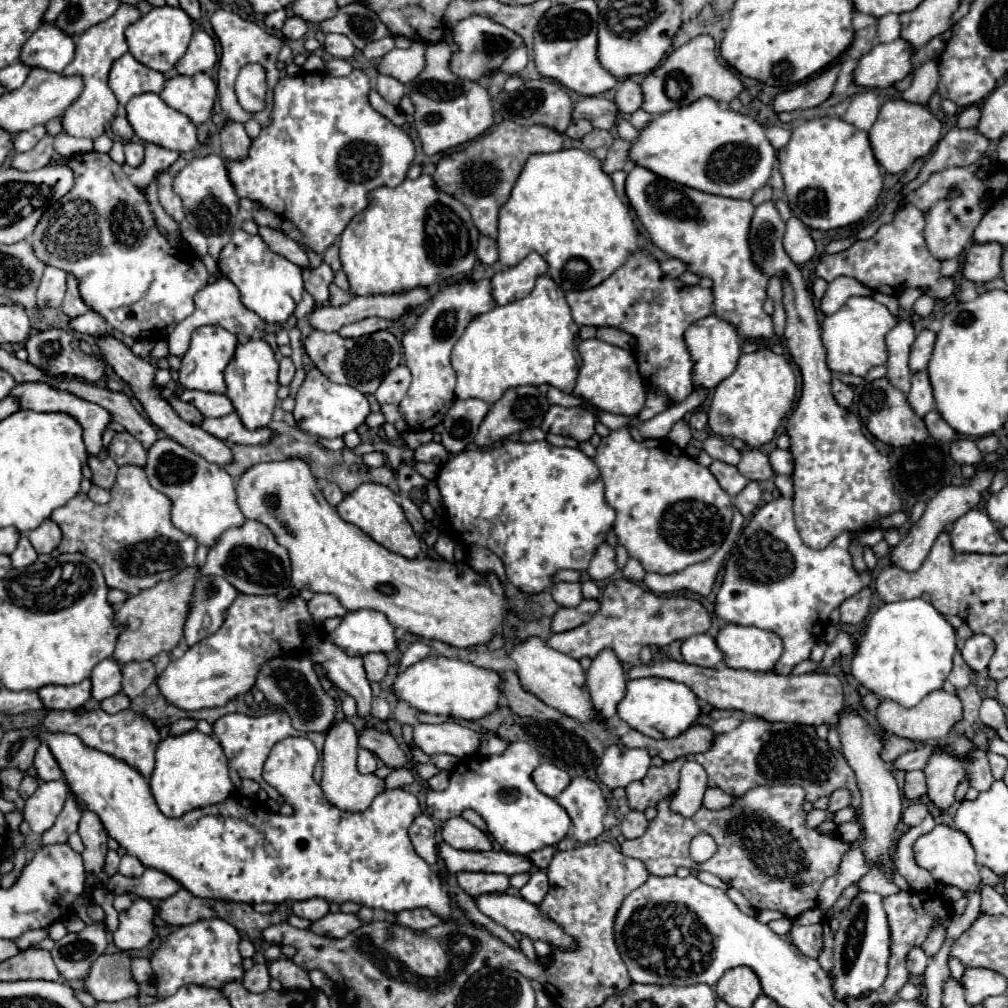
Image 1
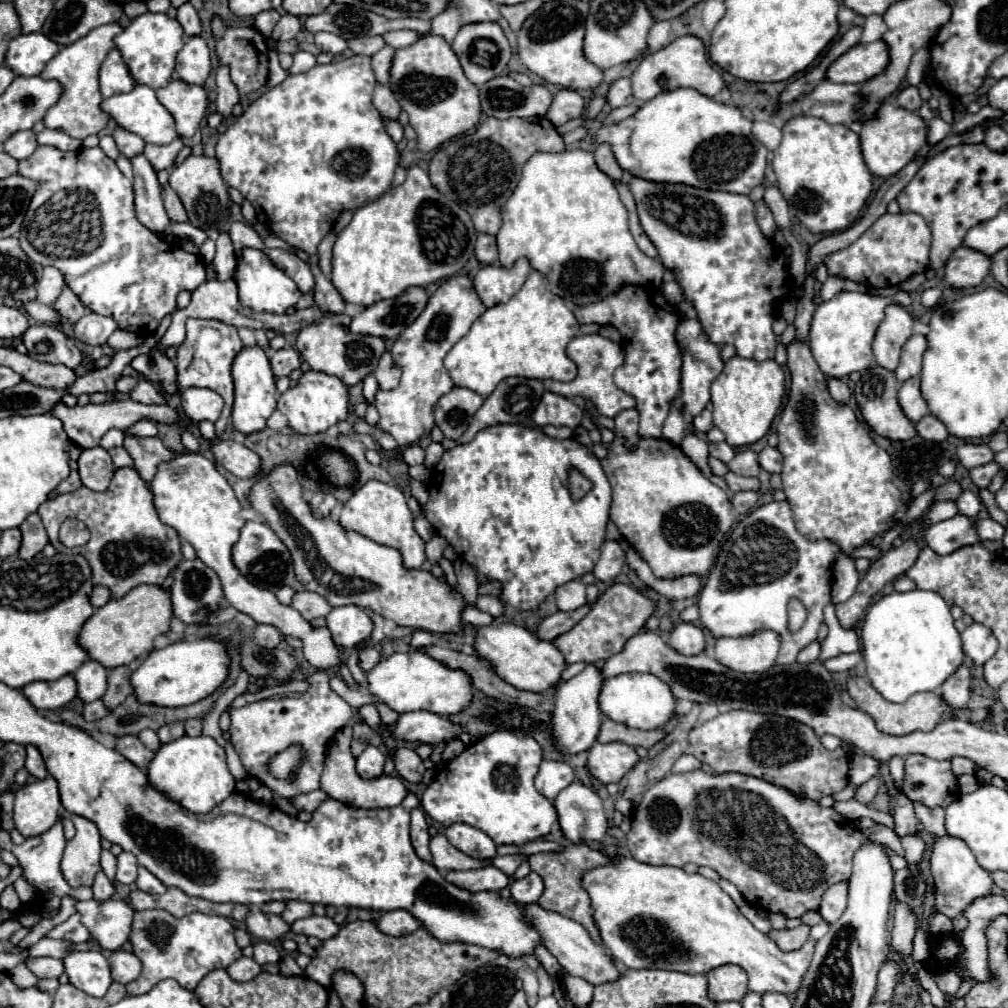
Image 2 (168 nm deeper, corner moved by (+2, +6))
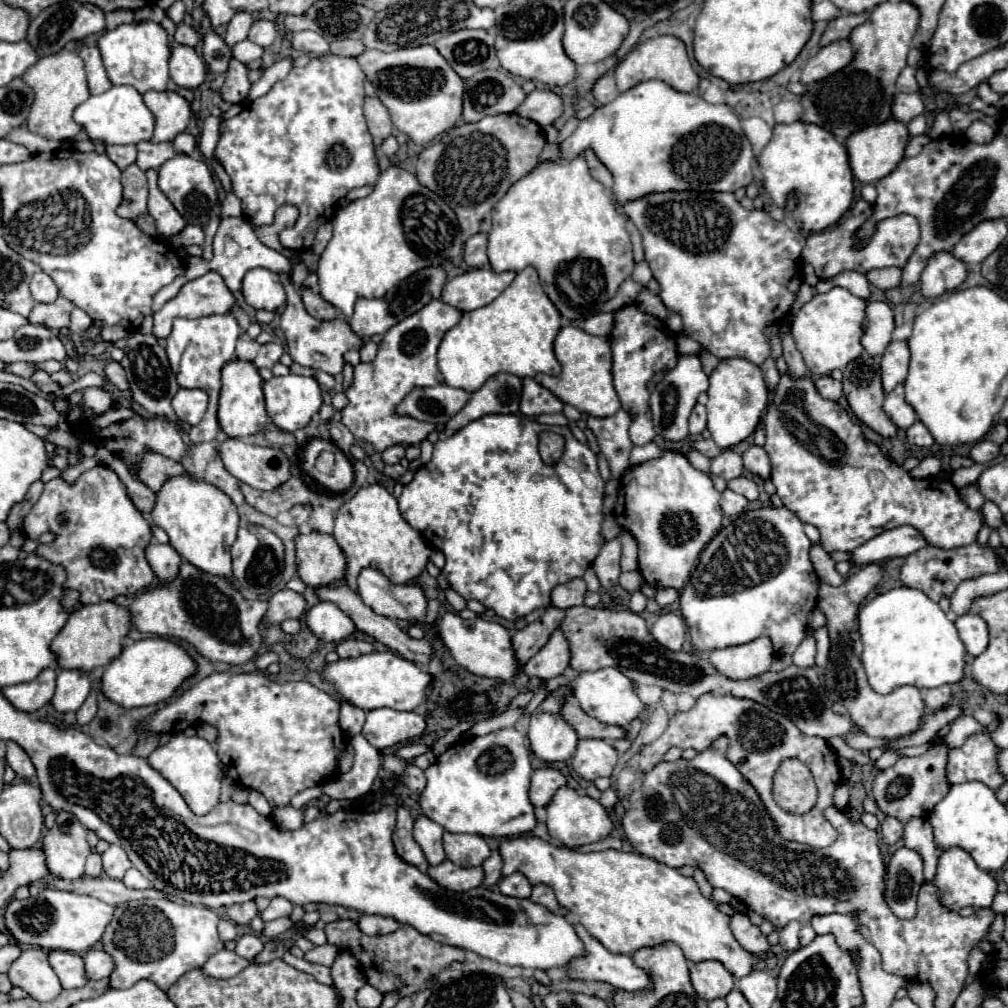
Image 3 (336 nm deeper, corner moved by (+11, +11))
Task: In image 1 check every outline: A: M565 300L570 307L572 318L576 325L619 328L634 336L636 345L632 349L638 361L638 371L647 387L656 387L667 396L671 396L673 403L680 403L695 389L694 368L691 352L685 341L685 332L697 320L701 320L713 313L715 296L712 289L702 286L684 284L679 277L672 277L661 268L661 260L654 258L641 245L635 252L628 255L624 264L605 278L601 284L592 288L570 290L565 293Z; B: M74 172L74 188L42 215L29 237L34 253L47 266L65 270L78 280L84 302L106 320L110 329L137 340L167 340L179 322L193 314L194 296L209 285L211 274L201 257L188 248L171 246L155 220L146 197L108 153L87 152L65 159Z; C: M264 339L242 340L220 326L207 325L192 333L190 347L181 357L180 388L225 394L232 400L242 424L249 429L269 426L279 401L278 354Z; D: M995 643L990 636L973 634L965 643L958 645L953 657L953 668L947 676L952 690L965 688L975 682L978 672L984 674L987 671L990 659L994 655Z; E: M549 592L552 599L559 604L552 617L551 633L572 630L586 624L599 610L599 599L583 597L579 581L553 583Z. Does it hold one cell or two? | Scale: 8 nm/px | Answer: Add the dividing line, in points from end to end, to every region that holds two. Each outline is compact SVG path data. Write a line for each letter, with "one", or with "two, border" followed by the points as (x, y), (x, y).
A: one
B: one
C: two, border (241, 341), (235, 346), (233, 355), (224, 370), (226, 392)
D: two, border (961, 646), (962, 658), (975, 674)
E: two, border (583, 597), (575, 605), (559, 607)

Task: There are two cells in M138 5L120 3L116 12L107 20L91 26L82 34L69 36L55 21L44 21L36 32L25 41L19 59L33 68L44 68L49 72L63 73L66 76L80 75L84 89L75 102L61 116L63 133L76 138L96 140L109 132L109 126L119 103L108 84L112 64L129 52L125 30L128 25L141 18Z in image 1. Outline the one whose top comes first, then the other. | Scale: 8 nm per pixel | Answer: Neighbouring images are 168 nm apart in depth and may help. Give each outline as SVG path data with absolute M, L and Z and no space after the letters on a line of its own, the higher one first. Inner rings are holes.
M120 3L116 12L107 20L91 26L82 34L75 36L76 52L74 59L70 61L63 74L66 76L80 75L84 82L84 89L75 102L66 109L61 116L63 133L76 138L96 140L99 136L109 132L109 126L119 103L114 91L108 84L109 72L112 64L123 54L129 52L125 30L128 25L141 18L138 5Z
M44 21L36 32L25 41L19 59L33 68L63 73L74 59L75 37L61 30L55 21Z

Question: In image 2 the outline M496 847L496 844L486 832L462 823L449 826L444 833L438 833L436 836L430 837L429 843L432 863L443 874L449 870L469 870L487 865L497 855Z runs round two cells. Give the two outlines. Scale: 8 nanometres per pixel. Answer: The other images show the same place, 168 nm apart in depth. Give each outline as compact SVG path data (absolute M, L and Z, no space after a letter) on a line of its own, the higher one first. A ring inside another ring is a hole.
M456 823L446 828L443 834L454 848L474 860L490 862L497 855L492 838L474 826Z
M443 833L430 837L429 850L432 854L432 863L440 873L449 870L469 870L474 867L487 865L487 861L478 861L466 856L460 850L454 848Z

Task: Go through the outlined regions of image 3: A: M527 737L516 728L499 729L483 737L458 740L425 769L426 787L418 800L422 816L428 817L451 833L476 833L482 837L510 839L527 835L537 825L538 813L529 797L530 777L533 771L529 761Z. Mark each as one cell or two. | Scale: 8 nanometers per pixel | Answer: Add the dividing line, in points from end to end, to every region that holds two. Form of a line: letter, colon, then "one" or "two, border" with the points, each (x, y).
A: one

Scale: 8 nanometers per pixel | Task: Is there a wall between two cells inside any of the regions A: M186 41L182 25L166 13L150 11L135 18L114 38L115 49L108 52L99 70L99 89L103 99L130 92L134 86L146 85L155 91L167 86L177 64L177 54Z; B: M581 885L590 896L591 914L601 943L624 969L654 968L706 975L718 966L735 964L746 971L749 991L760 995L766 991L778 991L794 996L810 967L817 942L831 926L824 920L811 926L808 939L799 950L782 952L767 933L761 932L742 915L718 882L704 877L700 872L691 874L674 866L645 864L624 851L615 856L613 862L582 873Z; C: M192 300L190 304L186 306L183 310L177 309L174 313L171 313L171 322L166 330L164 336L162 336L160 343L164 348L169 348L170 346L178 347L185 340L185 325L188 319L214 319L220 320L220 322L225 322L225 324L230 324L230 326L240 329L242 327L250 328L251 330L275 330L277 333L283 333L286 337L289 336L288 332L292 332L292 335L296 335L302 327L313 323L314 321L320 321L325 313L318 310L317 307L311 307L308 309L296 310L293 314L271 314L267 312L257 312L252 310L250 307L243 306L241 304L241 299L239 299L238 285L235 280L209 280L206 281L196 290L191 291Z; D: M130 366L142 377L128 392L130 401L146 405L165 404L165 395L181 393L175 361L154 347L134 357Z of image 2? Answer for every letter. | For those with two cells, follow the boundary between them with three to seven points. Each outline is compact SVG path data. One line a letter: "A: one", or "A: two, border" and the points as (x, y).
A: two, border (115, 49), (129, 76), (136, 85)
B: one
C: one
D: two, border (142, 378), (148, 380), (164, 395)

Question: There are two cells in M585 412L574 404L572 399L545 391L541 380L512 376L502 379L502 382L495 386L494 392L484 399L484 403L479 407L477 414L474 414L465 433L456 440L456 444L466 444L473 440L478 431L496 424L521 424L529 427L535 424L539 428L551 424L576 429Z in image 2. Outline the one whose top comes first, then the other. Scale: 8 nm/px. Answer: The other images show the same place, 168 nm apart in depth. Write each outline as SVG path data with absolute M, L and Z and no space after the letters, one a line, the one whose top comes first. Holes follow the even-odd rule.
M517 376L502 379L498 386L495 386L494 392L484 399L484 403L479 407L477 414L474 414L470 421L470 425L460 438L456 440L456 444L466 444L473 440L478 431L487 426L496 424L521 424L532 427L534 409L538 406L544 394L543 381L529 378L520 378Z
M544 391L538 406L534 409L532 419L533 423L539 428L551 424L556 427L566 426L576 429L585 412L574 404L572 399L554 394L554 392Z

